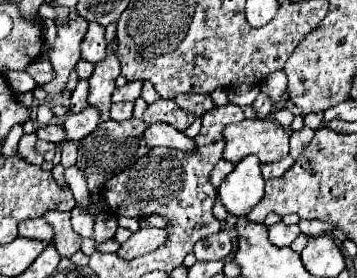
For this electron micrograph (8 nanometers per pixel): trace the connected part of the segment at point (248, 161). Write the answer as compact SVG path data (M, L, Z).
M249 155L223 179L217 193L227 213L235 217L247 217L253 205L261 201L261 197L265 195L263 193L265 181L261 177L259 167L261 167L259 159Z

